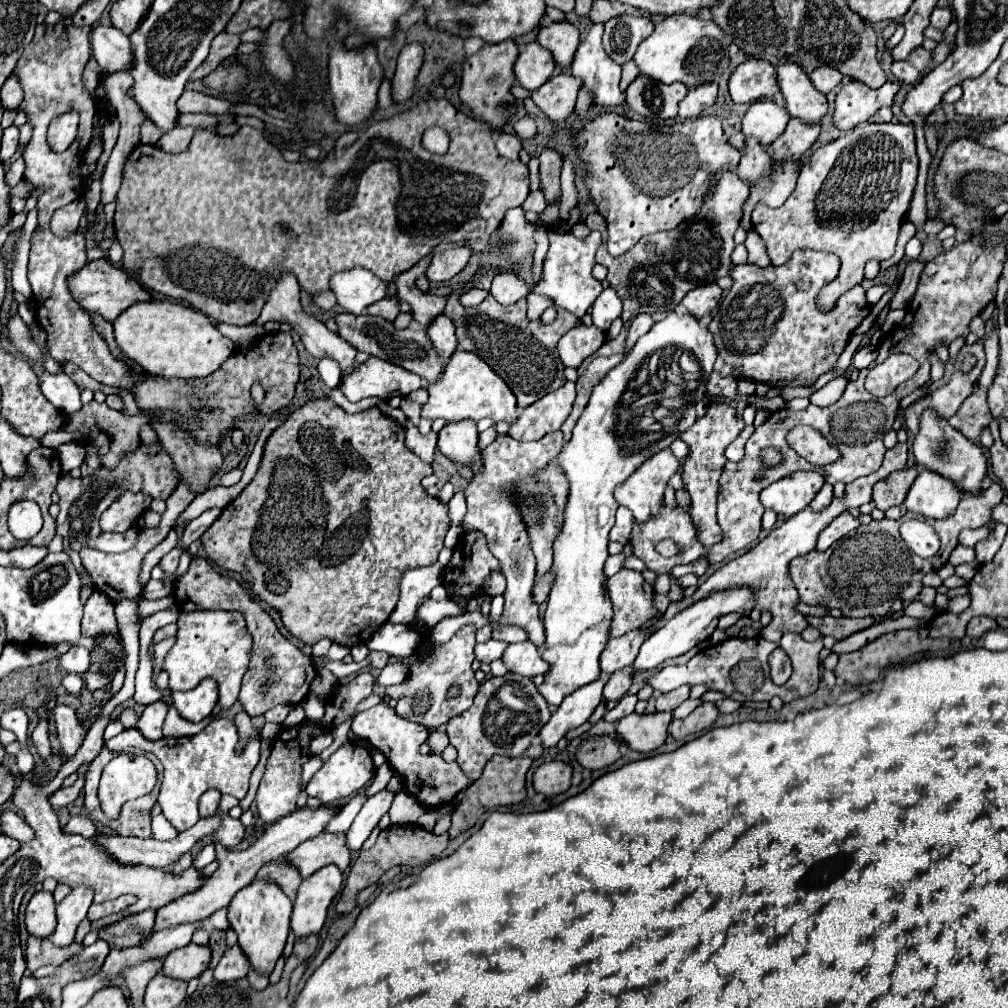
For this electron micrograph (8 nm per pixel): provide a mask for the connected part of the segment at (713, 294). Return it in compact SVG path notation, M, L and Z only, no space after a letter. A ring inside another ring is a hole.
M716 282L708 284L708 286L700 286L692 292L688 292L684 298L682 298L682 306L694 316L694 318L702 318L706 314L710 314L718 302L720 302L720 296L722 296L722 290Z

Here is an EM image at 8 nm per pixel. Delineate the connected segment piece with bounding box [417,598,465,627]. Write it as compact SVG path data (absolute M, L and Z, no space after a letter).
M429 598L419 607L417 615L428 627L434 627L445 617L459 616L464 612L452 600L436 601Z

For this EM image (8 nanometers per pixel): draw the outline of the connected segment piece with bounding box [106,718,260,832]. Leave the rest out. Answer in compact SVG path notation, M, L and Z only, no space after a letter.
M214 718L202 732L194 736L184 736L184 738L160 738L156 742L146 740L140 730L136 728L126 728L122 734L114 736L112 740L106 742L110 750L122 752L126 746L128 748L140 748L146 752L152 752L156 758L160 758L164 766L164 780L158 796L158 804L162 808L162 814L166 820L180 832L192 828L198 820L198 800L200 796L216 788L221 794L228 794L242 800L248 792L248 780L252 770L258 764L260 758L260 740L252 738L242 752L236 752L236 746L240 742L240 734L234 726L234 722L226 718Z

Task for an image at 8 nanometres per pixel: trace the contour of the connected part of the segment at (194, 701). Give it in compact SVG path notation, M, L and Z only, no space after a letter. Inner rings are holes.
M212 678L202 680L194 690L172 692L178 714L190 722L202 722L208 718L218 702L218 686Z

